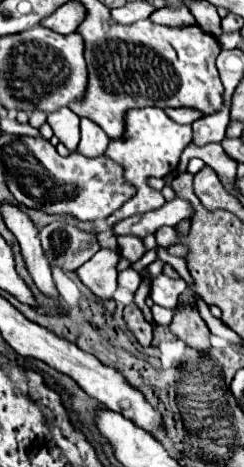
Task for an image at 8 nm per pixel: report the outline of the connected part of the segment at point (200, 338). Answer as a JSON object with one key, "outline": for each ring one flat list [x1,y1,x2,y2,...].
{"outline":[[179,306,175,308,175,318,169,326,169,330,183,340,187,346,198,350,201,353,209,352,209,331,204,320,201,320,197,306,193,310,181,310]]}

